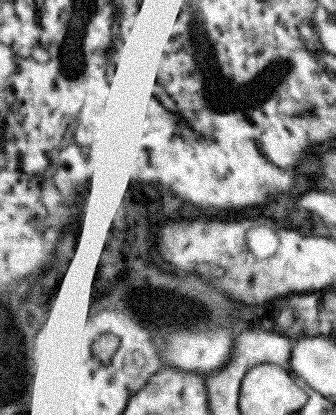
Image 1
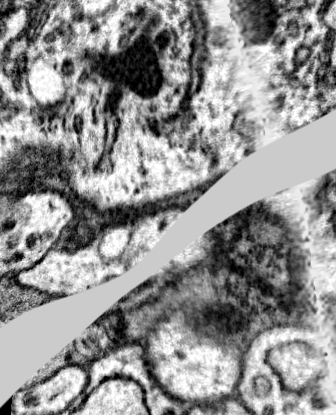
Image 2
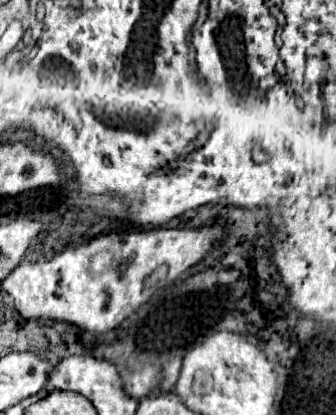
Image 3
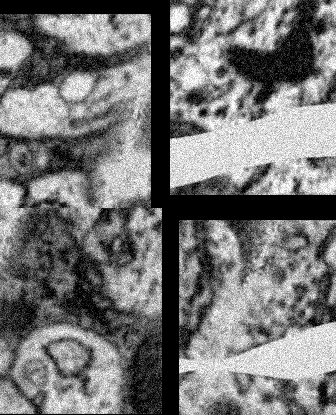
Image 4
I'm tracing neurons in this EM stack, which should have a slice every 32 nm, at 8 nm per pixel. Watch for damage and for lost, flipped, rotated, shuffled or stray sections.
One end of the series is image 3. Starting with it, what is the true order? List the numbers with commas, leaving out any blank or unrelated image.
3, 1, 4, 2

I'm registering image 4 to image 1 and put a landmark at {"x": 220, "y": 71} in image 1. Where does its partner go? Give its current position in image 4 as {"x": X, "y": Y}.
{"x": 292, "y": 29}

